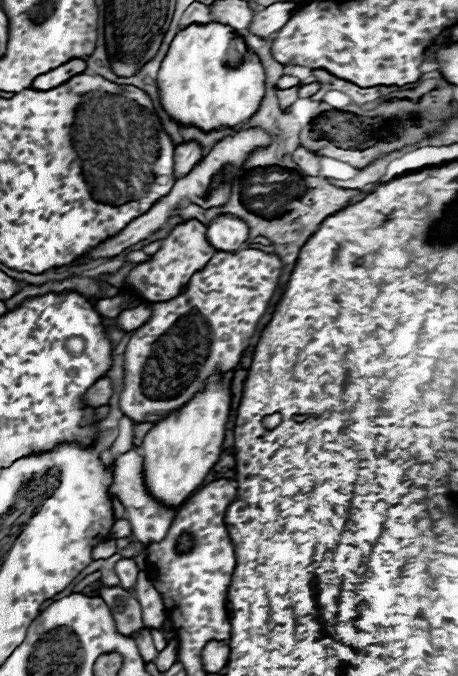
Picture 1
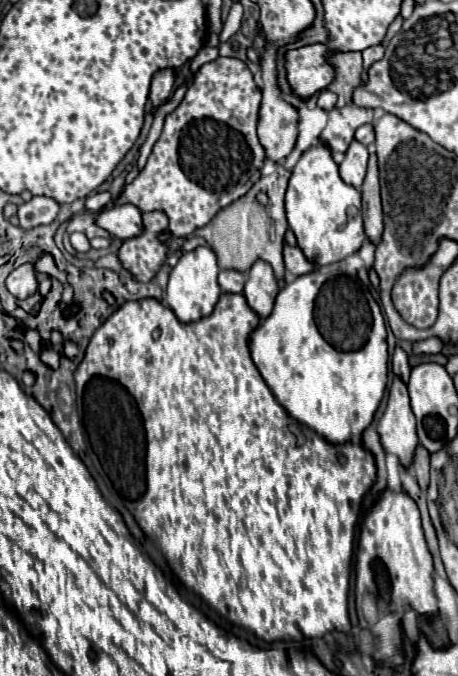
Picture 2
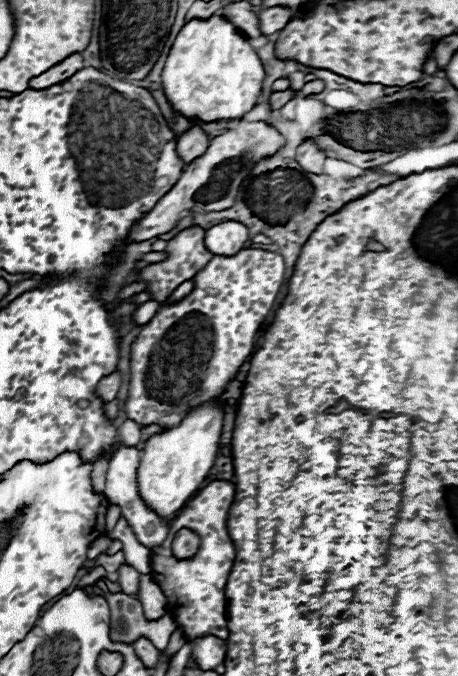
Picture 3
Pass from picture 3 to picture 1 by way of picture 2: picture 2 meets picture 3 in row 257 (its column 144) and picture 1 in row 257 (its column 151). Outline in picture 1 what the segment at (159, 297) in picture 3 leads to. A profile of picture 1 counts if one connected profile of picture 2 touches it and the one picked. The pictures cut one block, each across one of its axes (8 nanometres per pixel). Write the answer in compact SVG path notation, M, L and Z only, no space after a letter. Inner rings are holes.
M188 220L182 226L176 226L168 238L162 240L162 248L154 254L150 262L142 262L130 270L126 286L132 292L138 292L148 302L166 302L174 298L184 284L192 278L194 272L202 270L208 260L214 256L214 248L206 240L206 226L198 220Z

